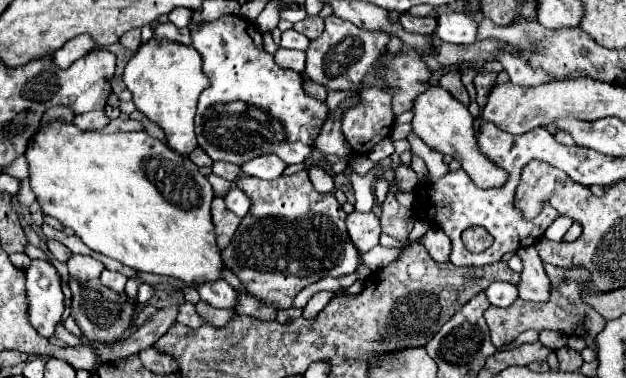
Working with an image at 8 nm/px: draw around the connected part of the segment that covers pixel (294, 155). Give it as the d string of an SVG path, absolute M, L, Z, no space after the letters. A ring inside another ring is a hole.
M222 16L214 22L204 22L200 28L192 28L192 46L202 54L202 68L210 78L210 88L198 98L196 138L198 146L206 150L214 162L224 160L242 166L254 156L272 152L286 164L298 164L310 156L314 138L328 114L326 102L318 102L304 92L298 72L288 72L276 66L274 56L262 48L262 34L256 26L242 16Z

